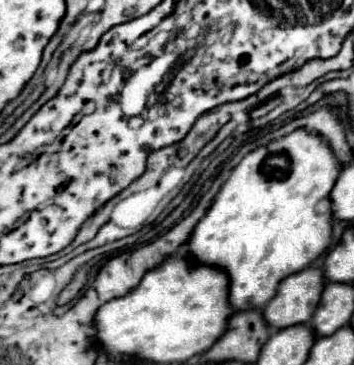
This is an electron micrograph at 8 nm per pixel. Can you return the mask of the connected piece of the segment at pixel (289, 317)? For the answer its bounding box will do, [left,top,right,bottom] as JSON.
[264,267,326,329]

